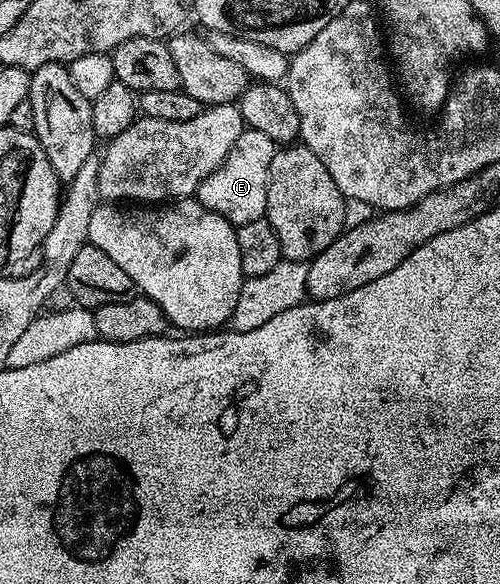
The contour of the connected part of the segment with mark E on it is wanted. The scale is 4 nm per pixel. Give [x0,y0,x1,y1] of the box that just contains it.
[194,127,278,225]

